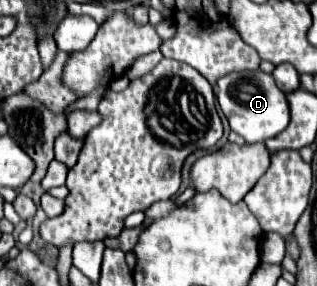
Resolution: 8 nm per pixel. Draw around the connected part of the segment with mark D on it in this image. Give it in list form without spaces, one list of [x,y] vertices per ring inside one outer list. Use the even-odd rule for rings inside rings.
[[[243,70],[231,72],[217,80],[217,100],[229,120],[233,132],[245,138],[245,142],[265,142],[267,138],[277,136],[289,124],[289,102],[287,96],[277,88],[271,74],[263,70]]]

